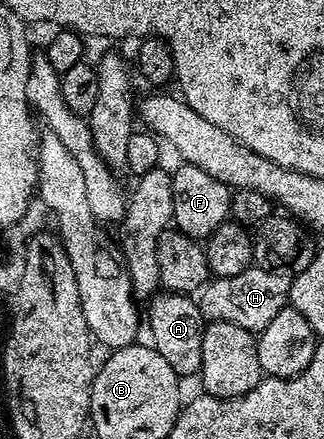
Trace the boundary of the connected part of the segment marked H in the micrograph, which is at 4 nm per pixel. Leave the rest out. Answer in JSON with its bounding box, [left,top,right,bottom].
[198,266,292,334]

